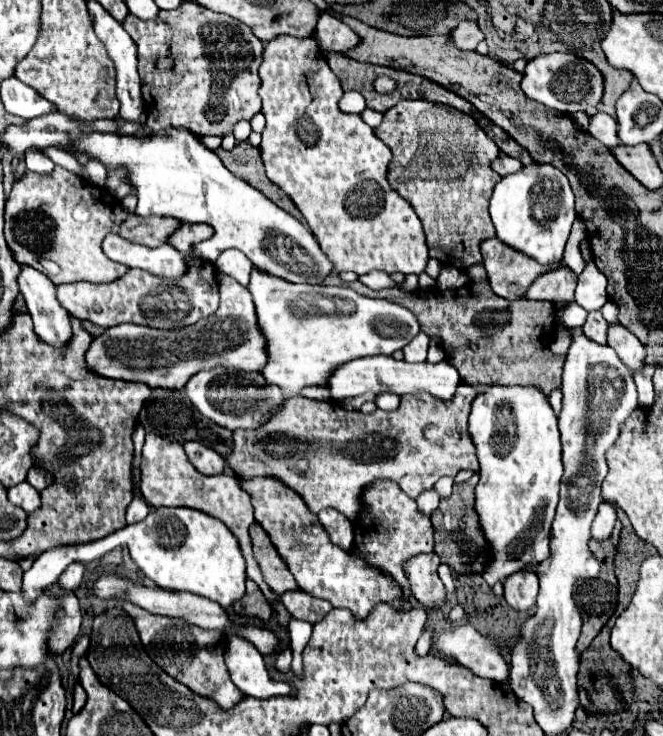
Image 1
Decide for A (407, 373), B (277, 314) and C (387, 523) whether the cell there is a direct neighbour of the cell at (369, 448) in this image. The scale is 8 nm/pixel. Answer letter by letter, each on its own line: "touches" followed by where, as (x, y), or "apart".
A: touches (432, 394)
B: touches (292, 396)
C: touches (387, 480)

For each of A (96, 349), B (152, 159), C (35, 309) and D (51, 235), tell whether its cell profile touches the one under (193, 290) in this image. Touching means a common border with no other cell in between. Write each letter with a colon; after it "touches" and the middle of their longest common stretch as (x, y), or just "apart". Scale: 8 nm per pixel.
A: touches (176, 328)
B: touches (200, 241)
C: touches (59, 301)
D: touches (94, 282)

